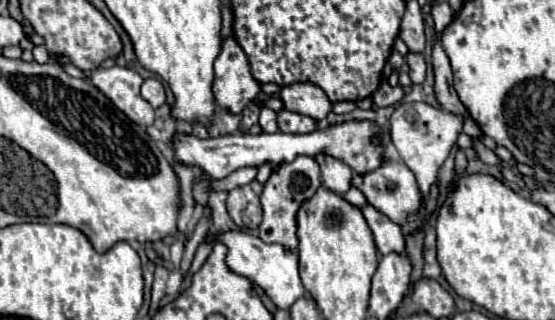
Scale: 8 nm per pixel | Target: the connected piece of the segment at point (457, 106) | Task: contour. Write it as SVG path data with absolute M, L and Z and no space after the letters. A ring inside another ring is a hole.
M441 41L433 43L433 71L435 71L435 95L441 107L449 113L467 117L467 109L463 107L455 87L453 87L453 71L447 59L447 53L441 47Z

